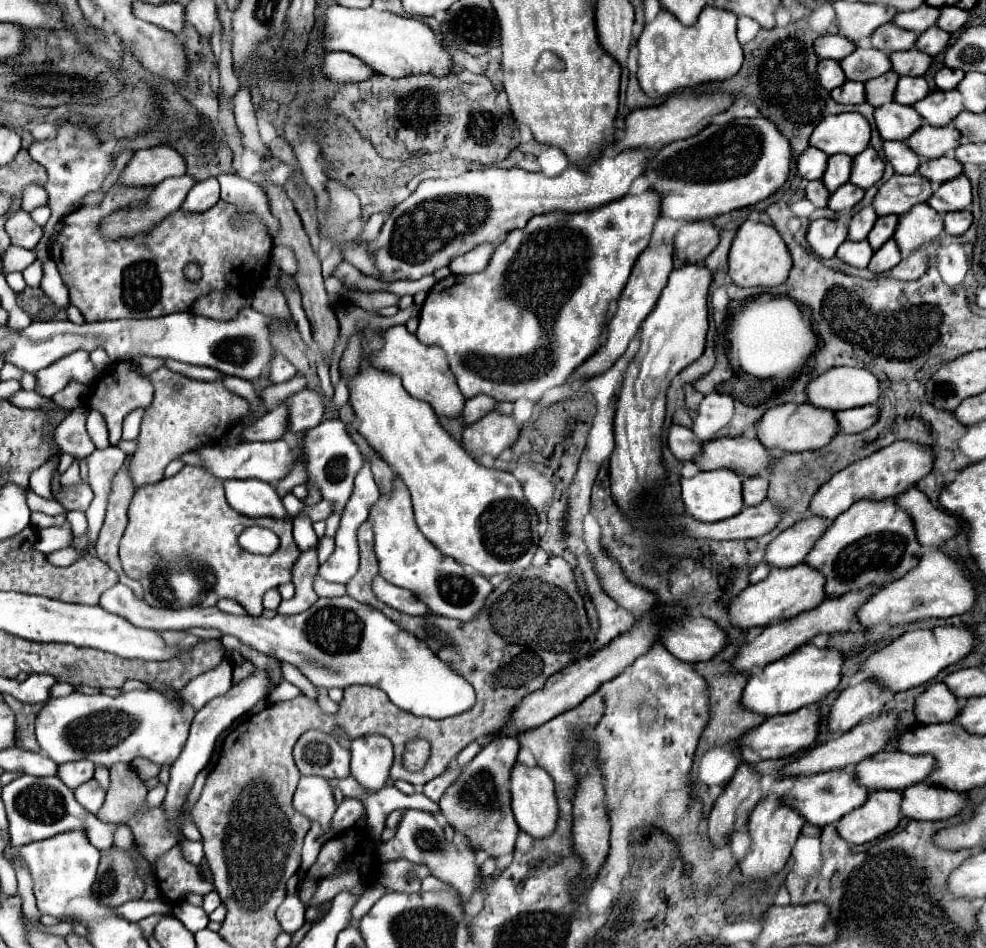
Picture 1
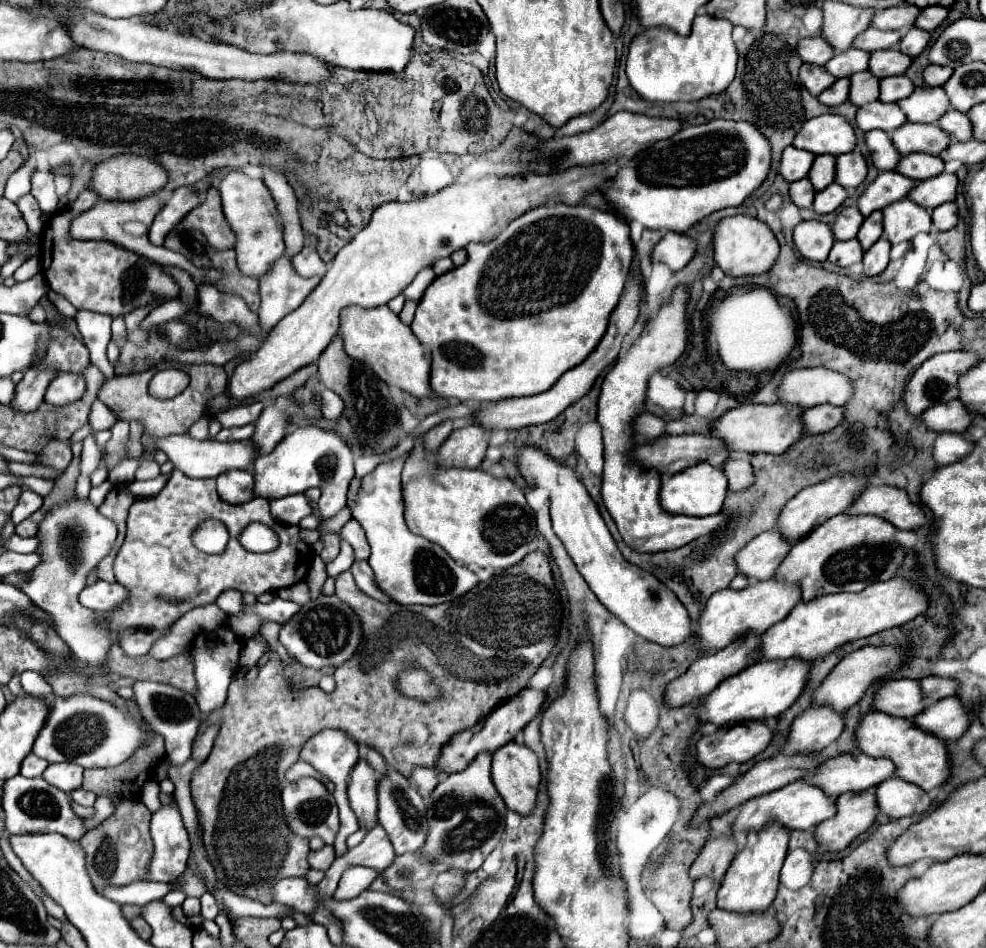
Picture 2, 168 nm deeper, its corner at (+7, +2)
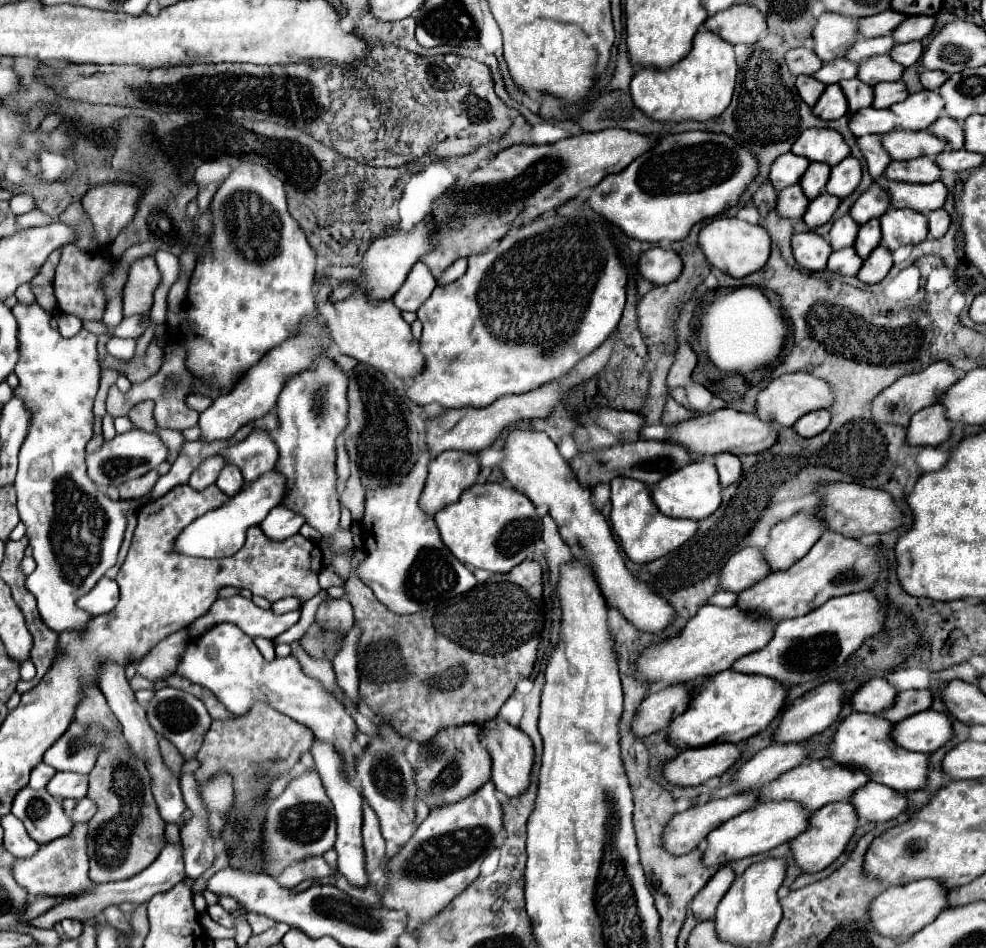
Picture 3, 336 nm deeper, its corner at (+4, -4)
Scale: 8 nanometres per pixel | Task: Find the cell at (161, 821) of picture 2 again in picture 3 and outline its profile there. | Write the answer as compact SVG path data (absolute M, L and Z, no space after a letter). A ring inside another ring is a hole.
M167 843L163 847L163 851L159 853L159 857L147 867L143 869L141 873L137 873L135 877L131 879L125 879L125 881L115 881L115 883L105 883L105 885L97 885L91 893L85 893L85 895L79 895L79 897L67 897L63 899L61 903L57 903L55 907L51 907L47 913L35 917L29 921L31 927L37 927L37 929L53 929L55 923L63 921L65 917L71 917L71 919L79 919L79 921L85 921L85 919L93 919L97 915L101 915L101 911L107 907L107 905L119 905L123 901L129 901L129 903L147 903L153 895L157 893L163 893L167 891L169 887L175 887L179 881L185 879L185 869L183 869L183 851L181 847L177 845L171 845Z

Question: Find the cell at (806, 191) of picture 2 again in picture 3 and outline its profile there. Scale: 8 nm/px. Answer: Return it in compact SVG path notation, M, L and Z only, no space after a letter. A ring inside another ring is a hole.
M793 185L777 193L775 211L779 217L785 217L785 219L801 219L803 213L807 211L807 205L809 205L809 199L801 191L801 187Z

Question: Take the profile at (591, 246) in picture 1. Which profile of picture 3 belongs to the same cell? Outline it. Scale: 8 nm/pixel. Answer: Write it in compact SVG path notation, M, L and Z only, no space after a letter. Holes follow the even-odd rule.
M551 217L551 219L535 219L529 225L509 231L501 239L497 249L483 253L483 255L471 255L469 269L465 271L465 275L445 287L435 287L431 297L417 309L417 317L423 323L421 353L425 357L425 365L417 377L407 381L407 397L417 405L441 403L441 407L445 407L445 409L485 407L503 395L527 393L531 389L541 387L543 383L547 383L551 379L561 377L563 373L573 369L583 357L587 357L591 351L595 351L617 329L617 323L619 323L623 307L625 307L625 285L627 285L625 267L623 267L621 259L617 257L613 241L601 223L591 223L587 219L571 219L571 217Z

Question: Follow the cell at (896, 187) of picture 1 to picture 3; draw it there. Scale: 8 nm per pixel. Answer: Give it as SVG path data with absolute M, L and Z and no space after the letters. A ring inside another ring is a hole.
M871 185L851 207L849 215L853 217L853 221L857 221L859 225L867 223L869 219L881 217L885 211L889 209L889 195L885 193L883 187L879 185Z

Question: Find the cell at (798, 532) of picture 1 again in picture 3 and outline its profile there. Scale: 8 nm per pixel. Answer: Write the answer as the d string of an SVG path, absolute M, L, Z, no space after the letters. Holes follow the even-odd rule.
M745 547L729 557L725 569L721 569L721 589L741 593L743 589L761 581L767 573L769 567L761 559L761 551Z

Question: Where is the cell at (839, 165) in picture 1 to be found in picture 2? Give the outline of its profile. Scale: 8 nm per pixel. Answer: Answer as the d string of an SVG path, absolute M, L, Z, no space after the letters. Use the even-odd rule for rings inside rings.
M816 155L814 165L810 169L810 181L814 185L816 191L826 189L830 183L834 183L834 175L836 175L836 157L832 155Z

